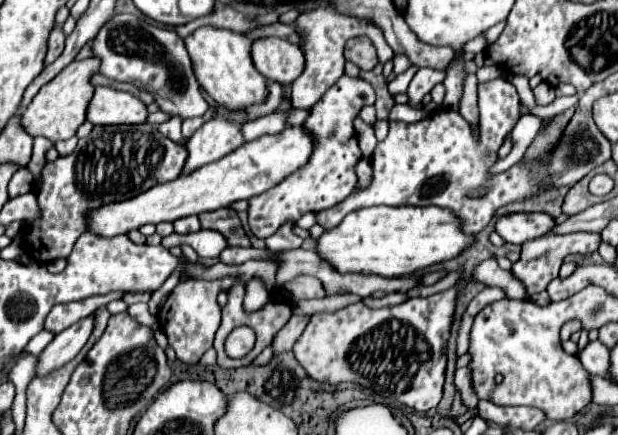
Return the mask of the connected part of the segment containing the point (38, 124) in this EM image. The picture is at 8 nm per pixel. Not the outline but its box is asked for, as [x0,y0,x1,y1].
[20,57,100,143]

